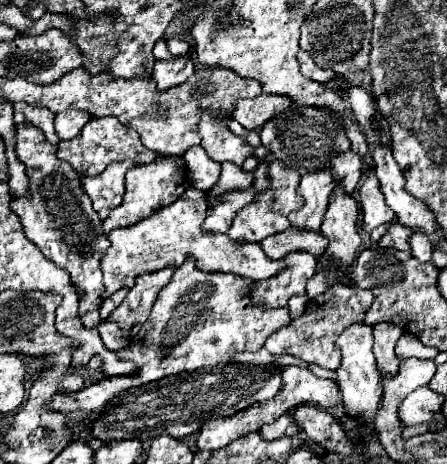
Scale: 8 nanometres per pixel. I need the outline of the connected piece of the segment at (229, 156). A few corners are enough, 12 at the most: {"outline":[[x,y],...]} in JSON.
{"outline":[[210,110],[200,112],[198,134],[214,162],[242,166],[250,154],[264,158]]}

